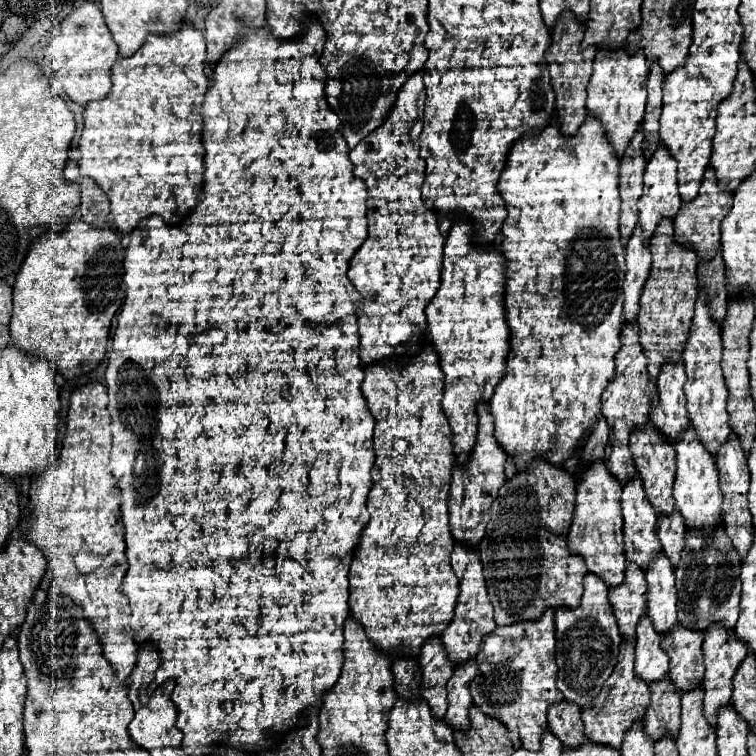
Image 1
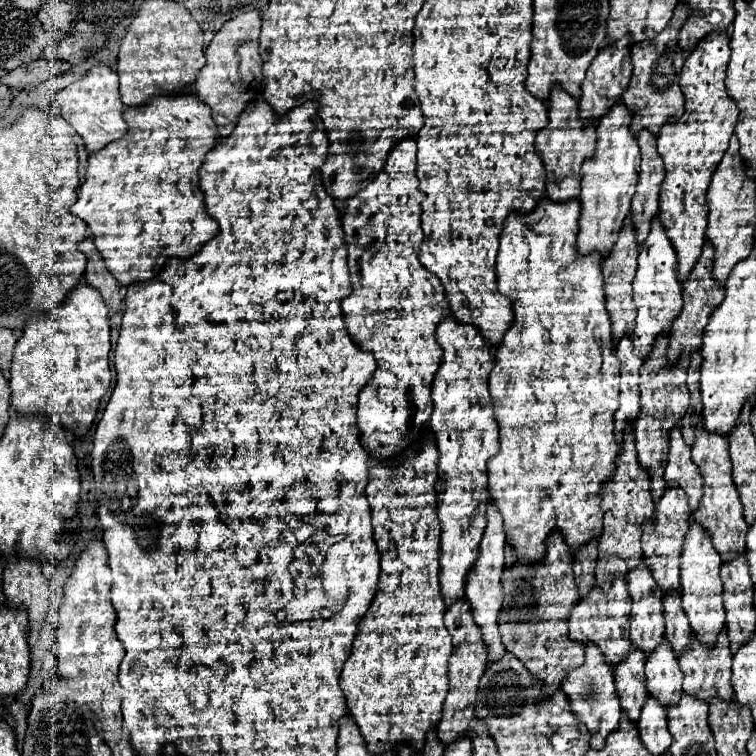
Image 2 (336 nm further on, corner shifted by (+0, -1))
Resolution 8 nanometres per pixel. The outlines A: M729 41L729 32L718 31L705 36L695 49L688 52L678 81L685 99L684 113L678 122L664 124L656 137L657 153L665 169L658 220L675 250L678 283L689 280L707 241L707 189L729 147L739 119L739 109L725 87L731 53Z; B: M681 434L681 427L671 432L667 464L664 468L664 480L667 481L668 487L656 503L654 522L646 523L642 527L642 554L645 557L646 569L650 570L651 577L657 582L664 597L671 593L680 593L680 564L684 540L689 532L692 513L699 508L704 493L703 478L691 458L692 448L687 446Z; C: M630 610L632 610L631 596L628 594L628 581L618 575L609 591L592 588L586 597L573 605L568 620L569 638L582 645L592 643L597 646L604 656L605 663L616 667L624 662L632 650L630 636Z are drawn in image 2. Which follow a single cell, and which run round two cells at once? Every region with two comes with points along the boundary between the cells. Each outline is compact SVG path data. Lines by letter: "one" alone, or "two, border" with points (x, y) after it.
A: one
B: two, border (668, 485), (677, 486), (683, 490), (692, 512)
C: one

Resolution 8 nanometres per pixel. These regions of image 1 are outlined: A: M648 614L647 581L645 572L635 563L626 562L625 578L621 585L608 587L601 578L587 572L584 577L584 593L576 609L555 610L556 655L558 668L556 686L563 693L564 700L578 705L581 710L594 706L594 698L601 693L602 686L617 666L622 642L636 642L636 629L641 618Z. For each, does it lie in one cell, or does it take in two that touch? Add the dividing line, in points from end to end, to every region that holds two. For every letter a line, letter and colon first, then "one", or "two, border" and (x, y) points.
A: two, border (609, 588), (607, 597), (622, 641)

